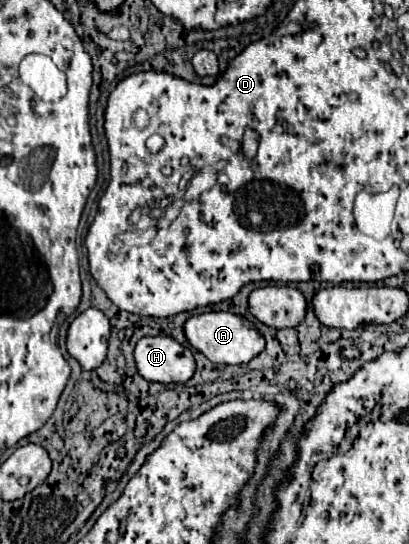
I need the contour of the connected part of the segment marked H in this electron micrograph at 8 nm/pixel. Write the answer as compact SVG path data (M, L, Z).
M166 335L142 337L134 349L134 361L146 381L158 383L184 383L196 369L192 351Z

